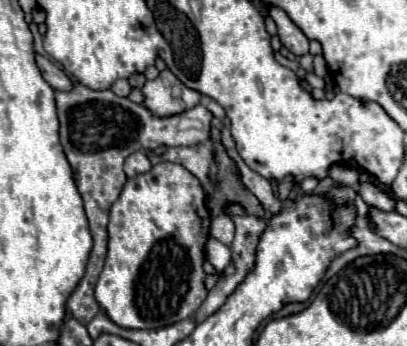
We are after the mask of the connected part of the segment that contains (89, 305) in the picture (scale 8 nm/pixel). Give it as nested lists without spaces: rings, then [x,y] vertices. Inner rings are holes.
[[[74,84],[70,92],[56,92],[56,106],[58,106],[58,118],[60,118],[60,142],[64,148],[64,154],[74,170],[78,192],[84,200],[84,210],[90,222],[90,232],[94,238],[94,248],[90,252],[90,260],[86,266],[86,274],[68,298],[68,310],[80,324],[88,324],[100,310],[94,288],[96,280],[102,272],[100,268],[100,252],[102,262],[106,258],[106,244],[108,244],[108,212],[112,202],[120,196],[126,174],[122,170],[122,164],[128,154],[138,150],[154,150],[158,146],[196,146],[204,144],[210,138],[210,122],[212,112],[198,104],[192,110],[186,110],[176,116],[158,118],[150,110],[146,110],[142,104],[134,104],[128,98],[116,96],[112,90],[92,90],[82,84]]]

